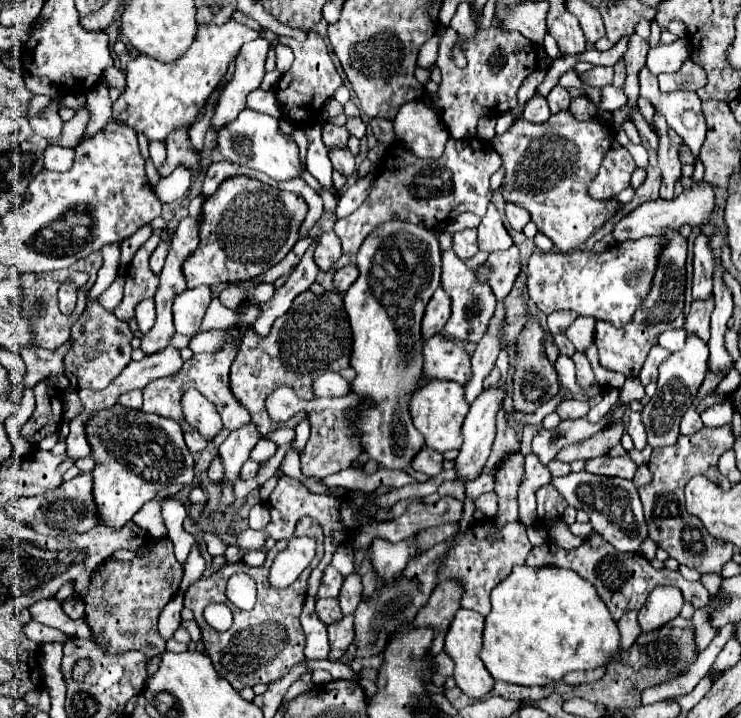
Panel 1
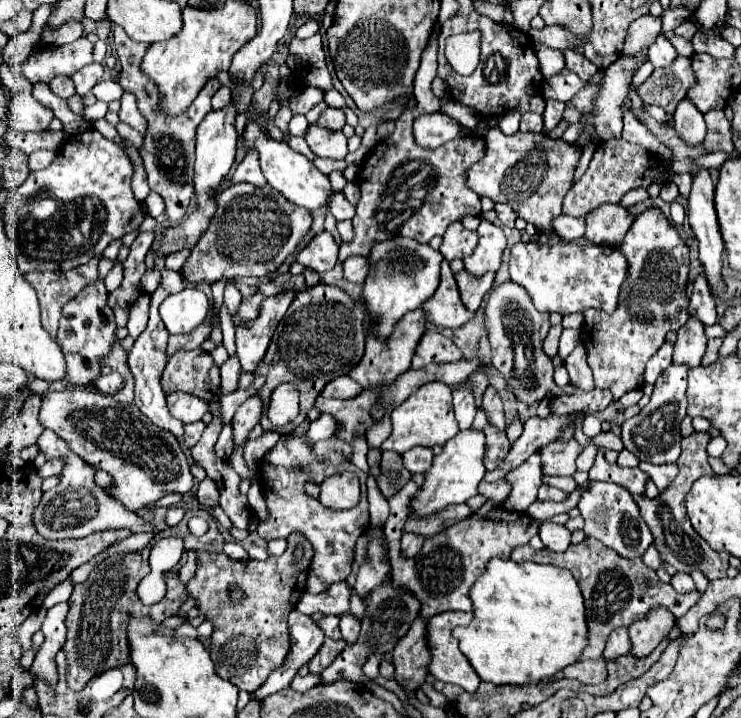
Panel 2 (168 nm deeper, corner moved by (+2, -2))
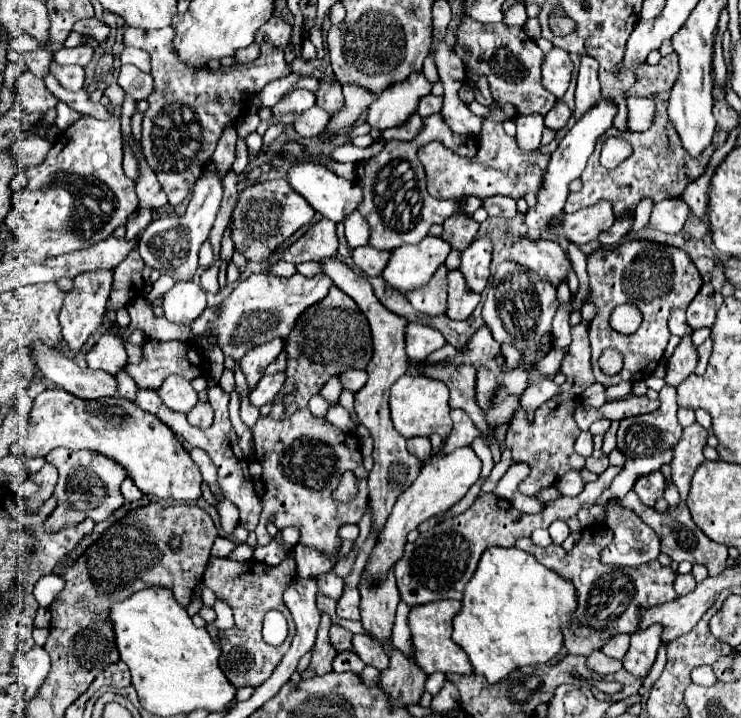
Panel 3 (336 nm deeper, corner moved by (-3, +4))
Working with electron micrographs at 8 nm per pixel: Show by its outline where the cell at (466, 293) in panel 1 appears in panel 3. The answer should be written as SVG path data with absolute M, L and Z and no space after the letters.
M443 264L433 280L425 286L425 288L417 288L417 292L407 292L405 298L411 302L411 306L421 312L421 314L429 314L429 316L441 316L447 312L447 266Z

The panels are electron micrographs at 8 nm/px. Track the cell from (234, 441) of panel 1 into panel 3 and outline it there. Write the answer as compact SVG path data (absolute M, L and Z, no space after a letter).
M279 372L279 374L273 374L273 376L263 376L259 380L259 384L249 392L249 402L255 406L255 408L261 408L265 406L267 402L271 402L277 392L281 390L281 384L285 380L285 374Z

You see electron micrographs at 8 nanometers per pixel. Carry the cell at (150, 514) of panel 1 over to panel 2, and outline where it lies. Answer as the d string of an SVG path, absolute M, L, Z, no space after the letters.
M44 430L36 444L38 444L40 452L44 452L46 460L64 458L64 470L60 472L60 482L52 490L42 494L42 500L34 510L34 526L40 536L44 536L48 540L84 538L92 532L112 530L112 528L126 528L126 530L130 528L132 532L152 532L152 534L158 532L155 526L146 524L134 512L124 510L124 506L120 506L120 502L116 502L104 488L100 488L94 482L96 468L86 464L72 450L68 450L68 446L52 430Z

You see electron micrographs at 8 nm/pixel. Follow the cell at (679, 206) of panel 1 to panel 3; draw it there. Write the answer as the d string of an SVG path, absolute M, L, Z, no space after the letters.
M599 200L589 208L565 214L561 226L555 228L553 232L575 244L587 244L597 240L603 230L609 230L613 222L615 222L613 204L609 200Z

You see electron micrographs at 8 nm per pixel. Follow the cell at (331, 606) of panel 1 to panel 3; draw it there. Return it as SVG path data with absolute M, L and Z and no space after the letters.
M331 624L329 638L331 638L331 644L333 644L339 652L351 650L351 638L353 638L353 634L351 634L347 628L343 628L343 626L339 626L339 624Z

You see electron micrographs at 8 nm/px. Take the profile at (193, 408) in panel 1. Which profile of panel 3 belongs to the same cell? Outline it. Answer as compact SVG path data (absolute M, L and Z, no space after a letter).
M171 376L169 380L165 380L165 384L157 392L171 410L183 414L191 412L191 408L195 408L195 404L199 402L199 396L193 386L179 376Z

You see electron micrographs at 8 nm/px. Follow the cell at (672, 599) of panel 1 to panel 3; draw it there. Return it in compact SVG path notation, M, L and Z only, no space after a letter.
M651 624L645 630L637 630L631 634L631 646L623 658L623 668L627 668L631 674L645 678L651 670L659 644L661 644L663 626Z

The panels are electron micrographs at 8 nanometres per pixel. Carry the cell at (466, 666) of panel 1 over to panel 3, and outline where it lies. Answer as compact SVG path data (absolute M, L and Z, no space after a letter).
M439 600L437 604L423 604L421 608L411 608L409 612L409 628L411 628L411 640L415 646L415 660L421 666L423 672L455 672L461 676L473 674L473 666L469 664L469 658L465 652L461 652L461 646L457 646L451 640L453 630L453 618L461 612L459 600Z

